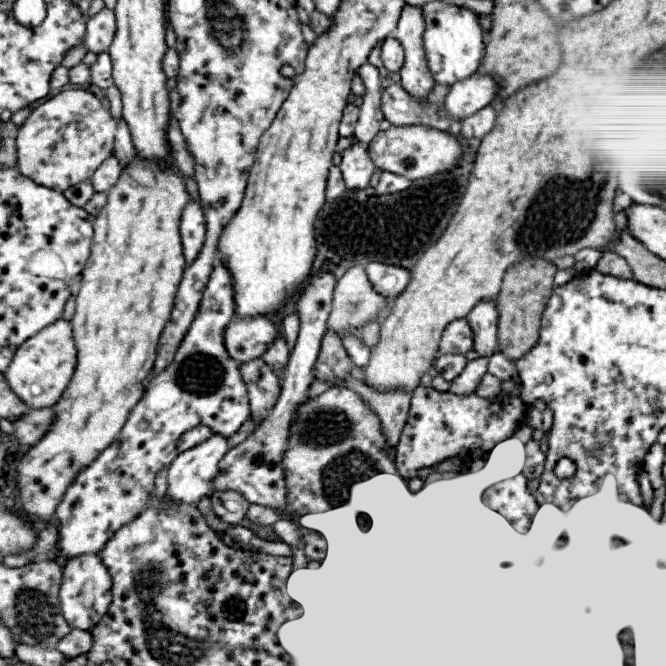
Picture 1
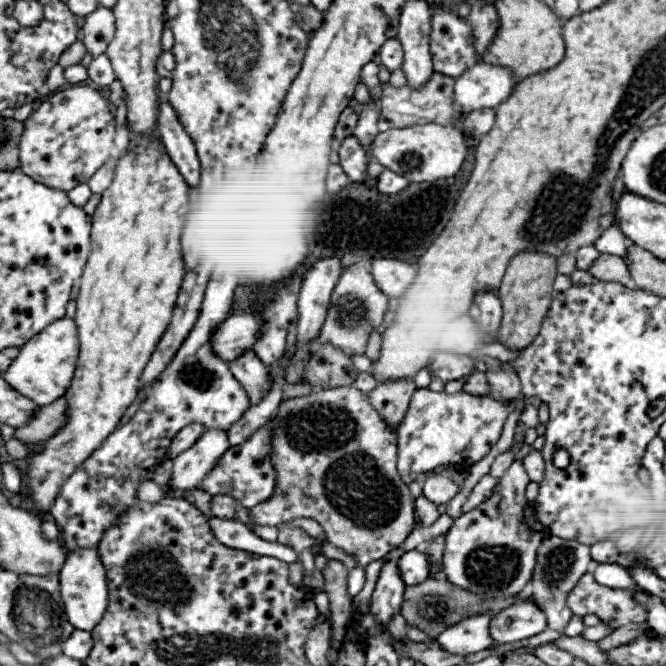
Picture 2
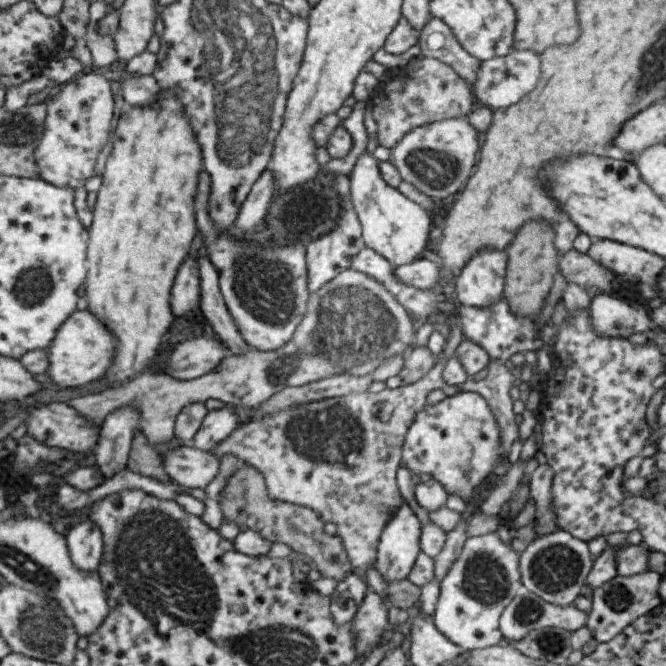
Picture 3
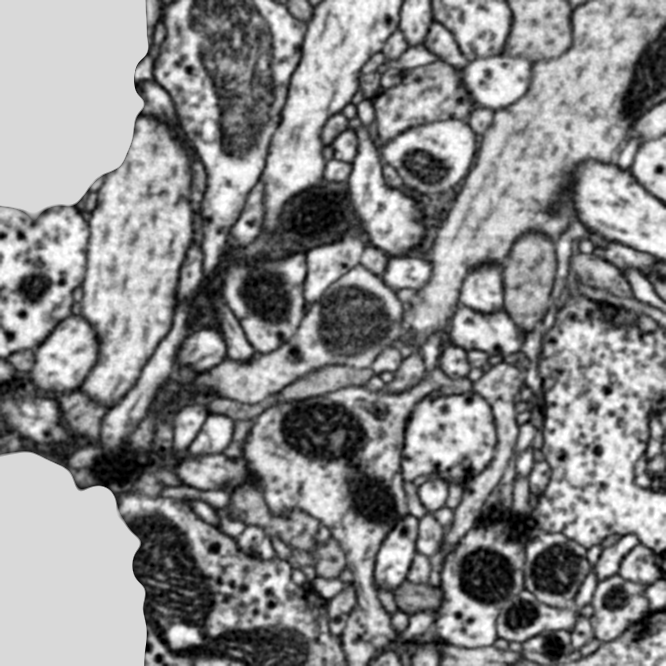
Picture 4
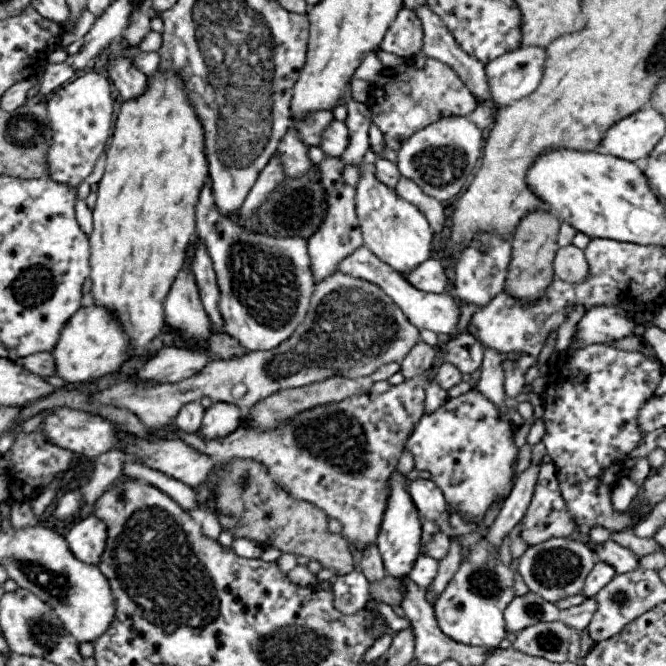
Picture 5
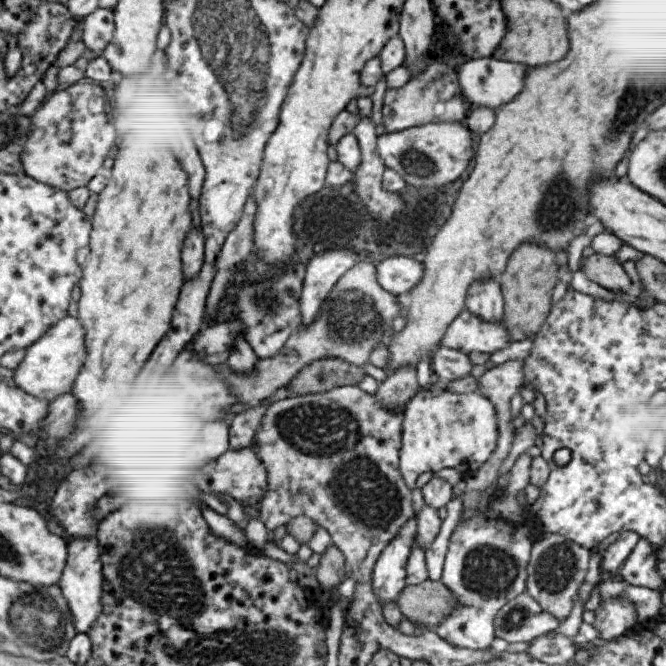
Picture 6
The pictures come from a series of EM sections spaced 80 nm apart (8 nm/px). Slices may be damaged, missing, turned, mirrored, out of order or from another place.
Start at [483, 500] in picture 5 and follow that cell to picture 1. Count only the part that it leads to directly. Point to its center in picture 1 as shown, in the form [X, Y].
[442, 426]

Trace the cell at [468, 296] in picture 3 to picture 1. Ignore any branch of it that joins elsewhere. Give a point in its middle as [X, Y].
[484, 319]

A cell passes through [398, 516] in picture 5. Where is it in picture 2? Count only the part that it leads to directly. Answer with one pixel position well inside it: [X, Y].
[388, 599]

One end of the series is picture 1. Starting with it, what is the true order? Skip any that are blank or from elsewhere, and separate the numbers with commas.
1, 2, 6, 4, 3, 5

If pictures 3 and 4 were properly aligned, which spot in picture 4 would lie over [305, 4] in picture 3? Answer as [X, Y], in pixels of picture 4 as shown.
[305, 4]

